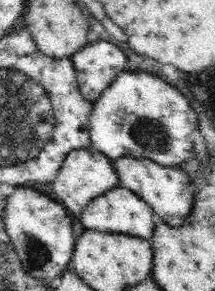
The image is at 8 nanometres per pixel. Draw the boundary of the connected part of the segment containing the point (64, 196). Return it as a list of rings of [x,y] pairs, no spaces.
[[[90,147],[71,150],[65,157],[52,184],[55,199],[65,206],[72,217],[80,219],[81,213],[89,205],[89,202],[101,194],[106,194],[109,190],[114,190],[115,186],[119,185],[119,180],[117,171],[107,155]]]

